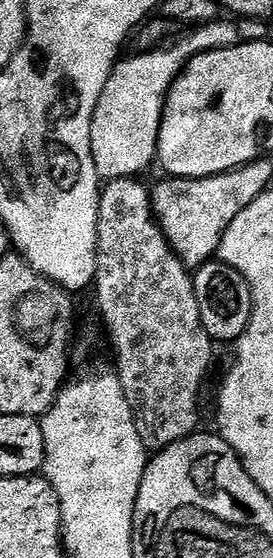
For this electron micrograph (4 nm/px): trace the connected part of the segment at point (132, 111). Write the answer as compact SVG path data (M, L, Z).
M221 23L196 27L188 31L191 33L184 40L176 39L166 46L140 51L140 56L123 58L116 63L109 82L105 82L105 90L97 102L91 123L93 166L97 166L100 181L135 178L143 174L139 172L145 171L147 164L156 163L167 92L188 60L202 52L228 47L227 28Z

